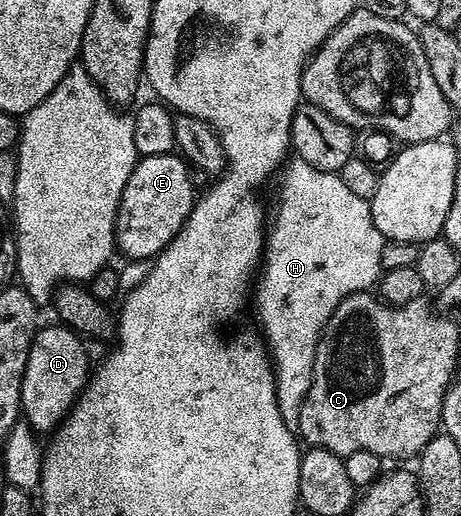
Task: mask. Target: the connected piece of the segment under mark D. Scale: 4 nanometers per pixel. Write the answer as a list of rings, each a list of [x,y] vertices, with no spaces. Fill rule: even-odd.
[[[42,326],[33,336],[21,382],[21,415],[37,433],[52,433],[61,426],[62,419],[73,408],[91,374],[89,355],[81,344],[82,336],[72,327],[56,326]]]

